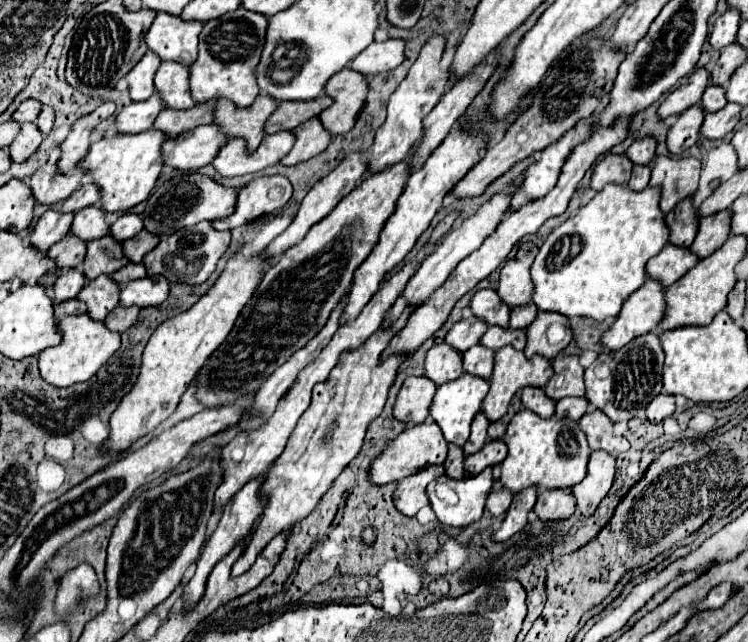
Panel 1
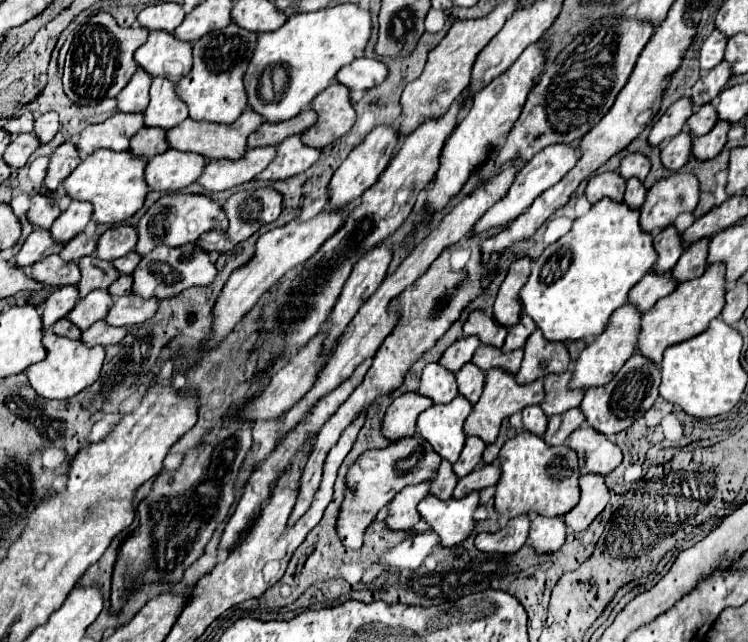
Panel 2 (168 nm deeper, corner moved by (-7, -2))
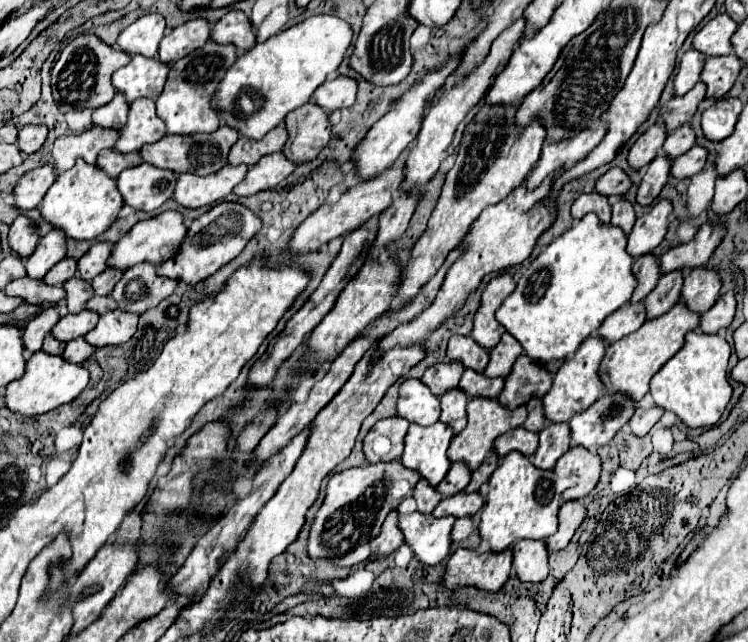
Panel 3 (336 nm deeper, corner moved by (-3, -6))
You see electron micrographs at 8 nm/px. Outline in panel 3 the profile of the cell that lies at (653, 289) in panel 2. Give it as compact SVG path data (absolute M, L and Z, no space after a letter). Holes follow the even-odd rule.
M628 301L628 305L624 309L618 309L616 313L612 313L612 317L608 317L602 323L598 333L608 343L614 343L614 341L622 339L624 335L636 331L644 321L646 321L646 317L644 317L644 301L638 301L636 305L632 305L632 301Z

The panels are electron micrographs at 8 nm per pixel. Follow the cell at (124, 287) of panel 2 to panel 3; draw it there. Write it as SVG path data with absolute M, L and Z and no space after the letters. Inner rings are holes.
M94 295L94 297L88 301L88 305L86 305L86 307L102 315L102 313L106 313L106 311L116 309L116 301L112 301L112 297L110 297L110 295L104 295L104 297L96 297L96 295Z

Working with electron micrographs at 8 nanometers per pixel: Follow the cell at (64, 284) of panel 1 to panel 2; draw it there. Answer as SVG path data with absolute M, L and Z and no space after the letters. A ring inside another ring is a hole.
M64 287L64 289L56 289L48 295L48 299L44 301L42 305L42 323L44 323L44 331L54 325L58 319L66 317L72 307L76 305L76 299L78 299L78 293L76 293L76 287Z

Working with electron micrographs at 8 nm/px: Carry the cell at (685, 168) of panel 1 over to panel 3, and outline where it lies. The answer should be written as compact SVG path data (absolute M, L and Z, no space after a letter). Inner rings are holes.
M660 199L650 213L638 217L634 229L628 235L628 253L632 257L640 257L644 253L654 251L662 243L668 231L668 223L670 223L668 219L672 213L674 213L672 201Z

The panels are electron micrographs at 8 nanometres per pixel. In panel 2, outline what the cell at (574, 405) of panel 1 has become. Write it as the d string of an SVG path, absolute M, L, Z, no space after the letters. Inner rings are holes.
M570 409L562 415L556 415L556 417L550 417L548 419L548 429L544 433L544 441L546 445L562 445L568 435L572 431L576 431L578 427L582 427L586 421L584 421L584 413L580 413L580 409Z

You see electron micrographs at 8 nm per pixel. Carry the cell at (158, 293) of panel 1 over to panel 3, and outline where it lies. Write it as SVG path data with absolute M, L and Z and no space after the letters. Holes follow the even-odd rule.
M114 309L100 317L98 325L86 335L86 341L96 347L122 345L136 333L136 325L138 313L124 313L122 309Z

